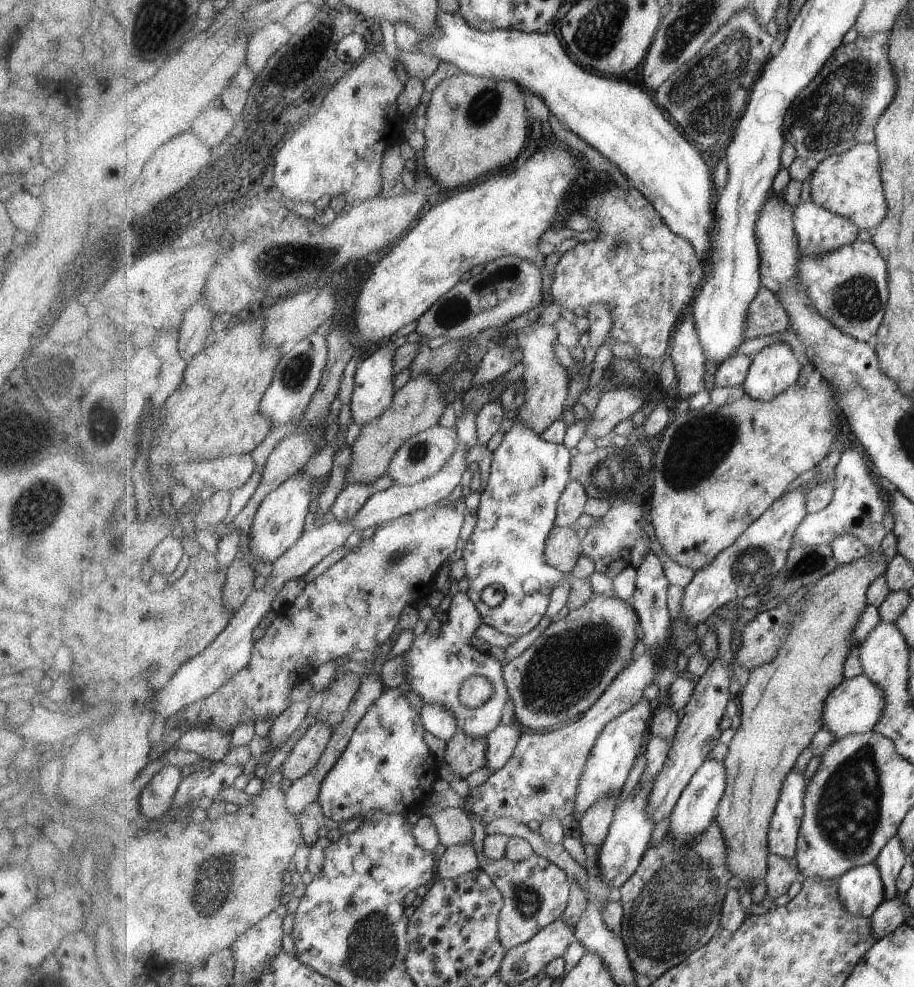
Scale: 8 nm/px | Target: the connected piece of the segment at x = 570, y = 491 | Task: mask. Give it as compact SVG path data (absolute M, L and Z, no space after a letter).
M571 481L563 491L558 504L558 517L555 519L556 527L576 527L576 522L583 516L588 501L585 486L579 481Z

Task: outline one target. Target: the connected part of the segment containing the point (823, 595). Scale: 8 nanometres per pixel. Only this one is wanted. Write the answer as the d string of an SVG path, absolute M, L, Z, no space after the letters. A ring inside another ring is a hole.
M880 550L871 551L865 558L851 564L842 564L833 574L820 578L813 585L813 590L807 594L805 606L795 618L787 642L785 646L781 646L777 658L752 670L748 683L741 689L739 722L734 737L728 744L729 754L724 760L728 781L725 794L719 803L716 821L721 826L729 849L727 866L733 876L744 878L743 887L746 890L751 890L760 879L767 878L771 853L768 834L781 798L783 783L793 772L801 752L810 746L819 730L824 727L823 712L827 697L846 679L844 669L846 660L853 653L853 632L858 628L859 620L869 605L867 591L879 576L886 574L887 569L885 554Z

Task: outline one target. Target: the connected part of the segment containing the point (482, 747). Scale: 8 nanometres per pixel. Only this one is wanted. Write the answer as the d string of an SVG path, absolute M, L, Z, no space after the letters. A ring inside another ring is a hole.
M458 730L451 740L447 741L443 759L453 774L466 778L475 770L487 767L487 739L473 738Z

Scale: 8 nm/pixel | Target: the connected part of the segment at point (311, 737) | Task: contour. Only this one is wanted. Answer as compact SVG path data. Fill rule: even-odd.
M327 722L311 724L281 765L284 776L293 782L307 776L319 764L333 730L334 726L329 726Z

